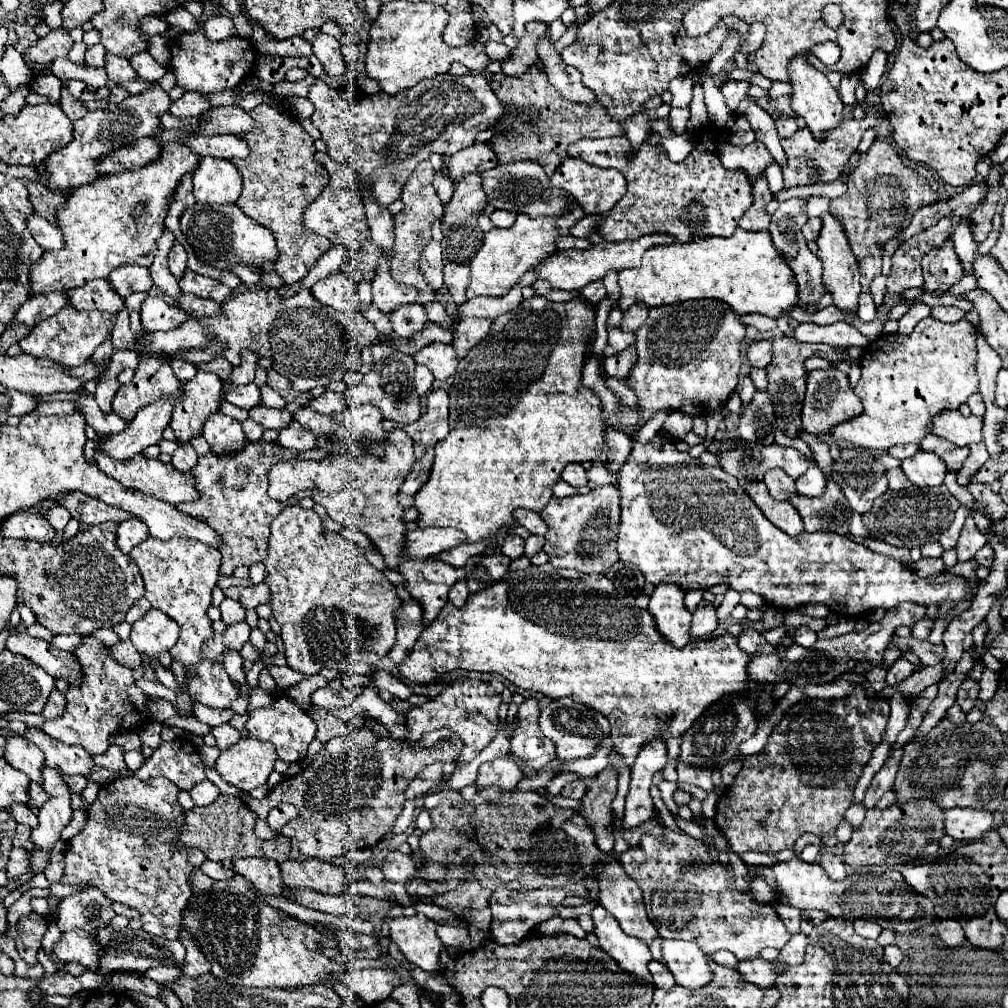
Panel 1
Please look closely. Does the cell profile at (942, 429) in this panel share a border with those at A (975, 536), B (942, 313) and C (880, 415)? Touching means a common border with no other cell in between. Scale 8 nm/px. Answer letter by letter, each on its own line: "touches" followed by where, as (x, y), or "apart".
A: apart
B: apart
C: touches (940, 413)

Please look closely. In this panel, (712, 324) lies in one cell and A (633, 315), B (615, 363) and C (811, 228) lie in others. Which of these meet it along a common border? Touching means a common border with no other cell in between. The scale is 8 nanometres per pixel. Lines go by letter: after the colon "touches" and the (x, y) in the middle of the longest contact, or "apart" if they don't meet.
A: touches (644, 321)
B: touches (634, 364)
C: apart

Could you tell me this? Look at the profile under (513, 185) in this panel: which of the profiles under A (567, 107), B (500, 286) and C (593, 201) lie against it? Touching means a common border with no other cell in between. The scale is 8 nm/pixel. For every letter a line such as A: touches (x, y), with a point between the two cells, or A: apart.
A: touches (528, 160)
B: touches (542, 215)
C: touches (558, 187)

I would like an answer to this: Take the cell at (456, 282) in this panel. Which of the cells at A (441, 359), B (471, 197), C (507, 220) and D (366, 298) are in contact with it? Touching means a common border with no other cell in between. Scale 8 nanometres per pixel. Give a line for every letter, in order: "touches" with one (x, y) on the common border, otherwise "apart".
A: apart
B: touches (456, 262)
C: apart
D: apart

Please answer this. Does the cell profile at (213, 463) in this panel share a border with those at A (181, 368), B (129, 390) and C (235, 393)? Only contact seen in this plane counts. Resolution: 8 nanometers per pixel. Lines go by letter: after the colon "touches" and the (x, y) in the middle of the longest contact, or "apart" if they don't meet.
A: apart
B: apart
C: apart

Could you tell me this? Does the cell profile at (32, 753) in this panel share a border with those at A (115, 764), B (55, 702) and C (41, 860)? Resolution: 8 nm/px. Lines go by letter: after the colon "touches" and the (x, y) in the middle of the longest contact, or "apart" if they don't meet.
A: apart
B: apart
C: touches (41, 775)

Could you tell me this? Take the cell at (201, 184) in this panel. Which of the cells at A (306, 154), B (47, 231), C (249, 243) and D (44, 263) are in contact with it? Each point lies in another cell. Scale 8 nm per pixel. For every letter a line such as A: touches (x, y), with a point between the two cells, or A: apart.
A: touches (240, 178)
B: apart
C: touches (215, 203)
D: touches (196, 166)

